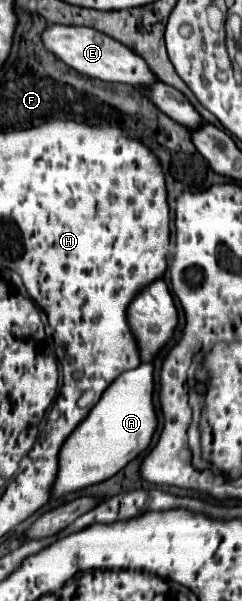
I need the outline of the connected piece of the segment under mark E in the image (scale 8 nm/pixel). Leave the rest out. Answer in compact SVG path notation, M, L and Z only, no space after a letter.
M47 24L47 28L43 30L41 40L43 40L45 50L53 52L59 60L69 64L69 68L77 70L79 74L99 78L99 80L105 80L105 82L125 82L125 84L131 84L135 88L139 88L141 84L155 82L155 74L147 68L143 58L139 58L135 52L131 52L121 42L109 38L107 34L97 32L95 28Z

